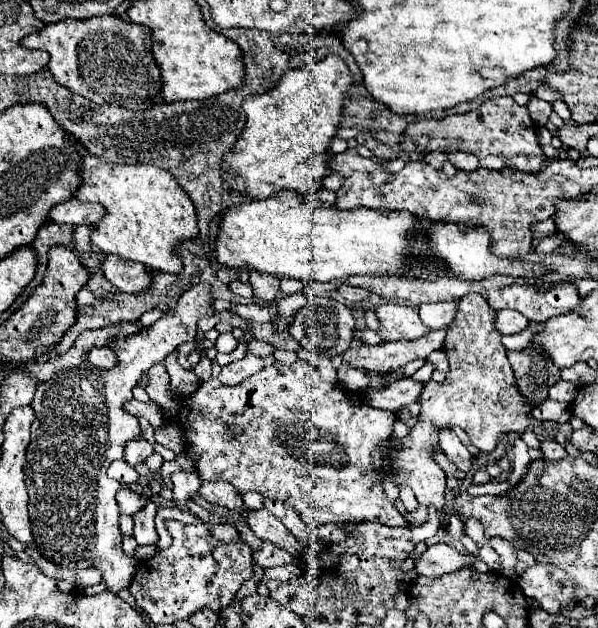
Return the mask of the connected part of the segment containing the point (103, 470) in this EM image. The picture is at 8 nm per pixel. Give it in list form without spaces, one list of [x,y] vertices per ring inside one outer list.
[[[195,284],[155,324],[107,344],[117,356],[115,368],[105,370],[79,364],[37,384],[31,402],[35,422],[25,462],[29,516],[35,536],[33,546],[59,566],[71,568],[71,564],[77,564],[77,568],[99,568],[105,588],[113,594],[129,588],[137,568],[135,558],[127,556],[121,548],[119,506],[115,498],[121,484],[107,476],[109,464],[121,460],[125,444],[141,432],[137,418],[123,412],[123,402],[133,398],[131,388],[153,364],[163,362],[179,344],[195,340],[197,320],[213,314],[211,302],[209,286]]]

